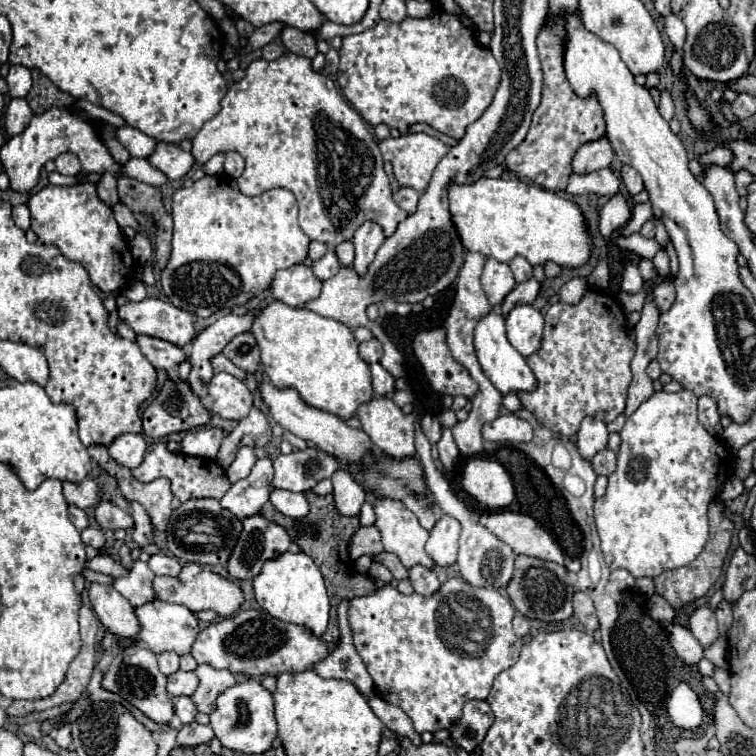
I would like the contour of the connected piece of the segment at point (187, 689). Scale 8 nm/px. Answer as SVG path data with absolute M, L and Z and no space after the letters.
M177 670L175 674L167 676L167 692L171 696L191 696L197 690L197 676L193 672Z

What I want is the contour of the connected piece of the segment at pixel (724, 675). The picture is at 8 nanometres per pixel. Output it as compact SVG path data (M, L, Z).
M715 668L713 680L717 682L719 690L721 690L725 696L729 696L729 692L731 692L731 688L729 688L729 672L725 672L725 670L721 670L721 668Z

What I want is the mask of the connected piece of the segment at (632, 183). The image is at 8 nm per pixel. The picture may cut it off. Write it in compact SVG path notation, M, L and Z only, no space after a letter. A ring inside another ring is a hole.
M623 166L623 168L621 168L621 180L623 180L623 184L625 184L625 188L627 188L627 192L629 192L631 196L635 196L635 194L639 194L641 190L645 190L639 172L637 172L635 168L631 168L631 166Z

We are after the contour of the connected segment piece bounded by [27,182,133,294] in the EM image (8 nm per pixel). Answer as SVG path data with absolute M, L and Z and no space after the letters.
M83 182L67 188L47 186L33 194L27 206L31 210L31 230L37 234L39 242L57 246L63 256L79 262L101 292L117 294L125 288L125 284L131 282L133 256L129 252L129 244L125 242L121 228L115 222L111 206L99 200L95 184Z

